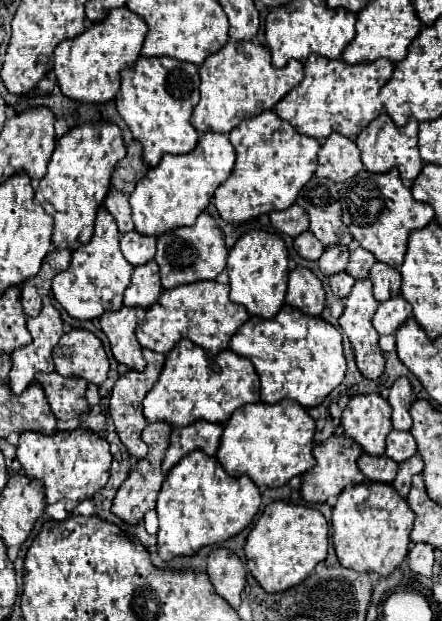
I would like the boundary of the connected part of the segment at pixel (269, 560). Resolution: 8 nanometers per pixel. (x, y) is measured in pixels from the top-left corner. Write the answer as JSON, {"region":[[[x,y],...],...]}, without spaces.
{"region":[[[274,501],[266,505],[262,515],[254,523],[252,531],[246,537],[244,551],[248,559],[248,569],[268,593],[286,591],[302,583],[314,571],[316,563],[326,559],[328,521],[314,507]]]}

